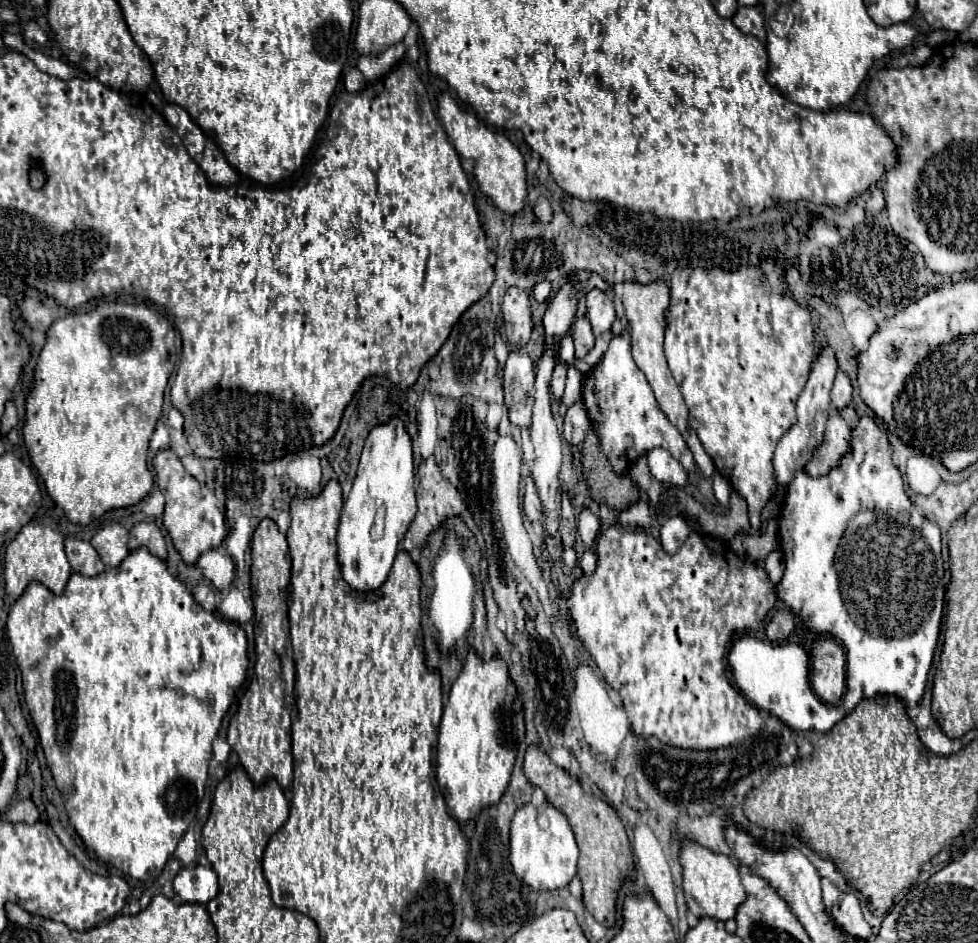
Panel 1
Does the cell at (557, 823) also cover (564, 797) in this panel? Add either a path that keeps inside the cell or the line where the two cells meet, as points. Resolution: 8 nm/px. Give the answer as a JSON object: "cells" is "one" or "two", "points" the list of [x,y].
{"cells":"two","points":[[546,802],[551,803],[556,809],[564,813],[574,832],[579,849],[577,875]]}

